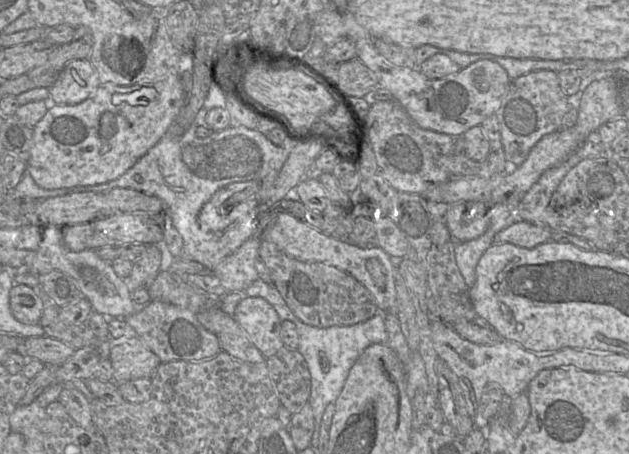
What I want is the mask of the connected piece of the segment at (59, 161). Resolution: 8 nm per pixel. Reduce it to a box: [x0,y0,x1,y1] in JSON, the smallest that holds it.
[26,73,191,189]

